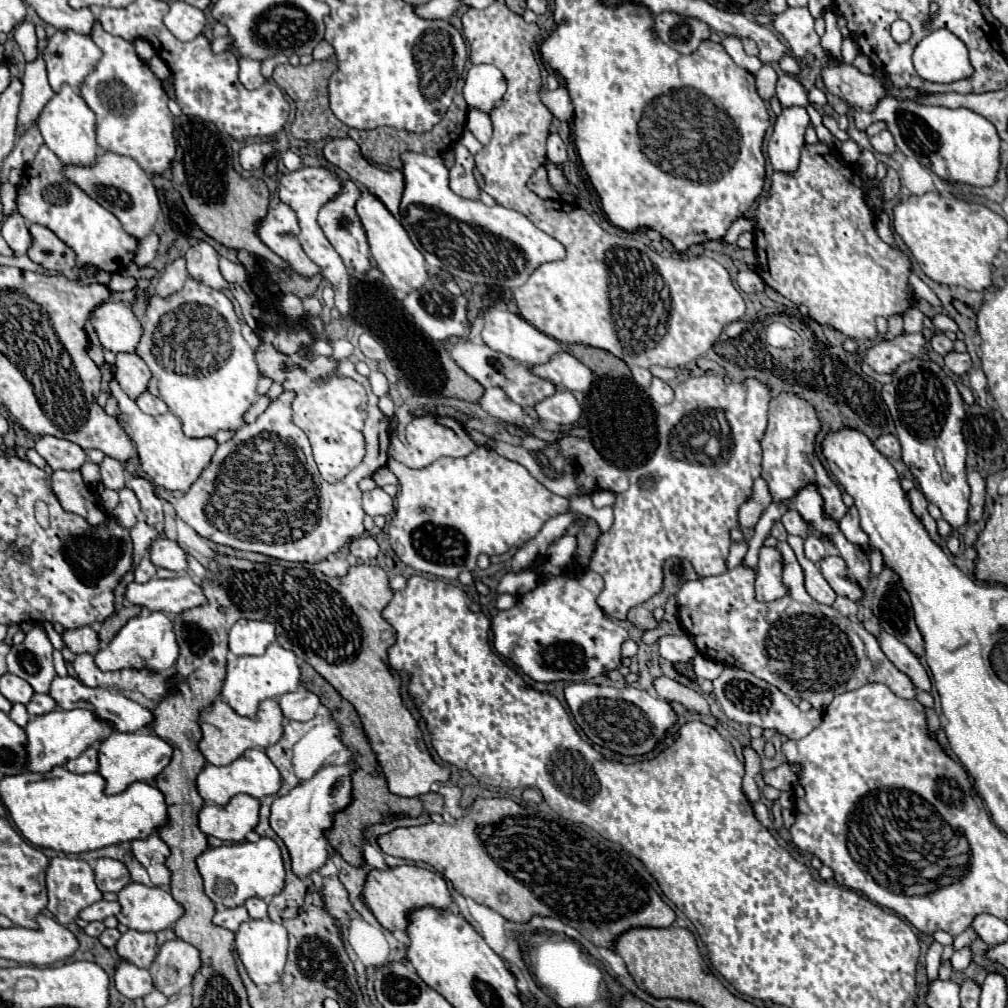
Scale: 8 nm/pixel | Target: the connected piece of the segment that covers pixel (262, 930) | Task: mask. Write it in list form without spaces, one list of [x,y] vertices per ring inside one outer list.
[[[263,918],[263,920],[249,920],[243,922],[237,936],[235,936],[235,944],[237,944],[237,954],[249,974],[249,978],[261,986],[261,984],[275,984],[281,980],[283,974],[283,966],[287,960],[287,930],[273,922],[271,918]]]

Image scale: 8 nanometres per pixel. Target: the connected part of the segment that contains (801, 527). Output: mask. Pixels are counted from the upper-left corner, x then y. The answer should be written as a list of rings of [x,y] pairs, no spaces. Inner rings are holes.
[[[795,510],[785,512],[783,518],[781,518],[781,522],[783,522],[783,526],[785,526],[785,530],[787,530],[789,534],[797,534],[797,536],[801,536],[801,538],[805,538],[807,534],[811,534],[811,526],[809,526],[809,524],[801,518],[801,514],[797,514]]]

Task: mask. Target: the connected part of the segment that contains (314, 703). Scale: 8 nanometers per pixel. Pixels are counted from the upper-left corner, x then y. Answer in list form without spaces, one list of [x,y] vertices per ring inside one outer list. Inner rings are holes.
[[[299,688],[295,692],[289,692],[289,694],[283,694],[279,700],[279,706],[283,710],[283,716],[287,720],[299,720],[299,722],[305,722],[305,720],[311,720],[321,702],[319,702],[319,696],[305,690],[305,688]]]

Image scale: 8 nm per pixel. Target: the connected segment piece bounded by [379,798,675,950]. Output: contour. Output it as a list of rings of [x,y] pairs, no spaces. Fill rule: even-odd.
[[[509,798],[477,800],[457,826],[431,822],[417,828],[397,828],[391,834],[381,836],[379,846],[385,854],[433,866],[449,882],[453,882],[457,892],[465,898],[473,898],[477,904],[493,908],[505,920],[523,924],[533,916],[559,918],[563,924],[579,928],[585,938],[601,948],[613,950],[615,940],[625,930],[667,928],[675,922],[675,912],[663,902],[659,892],[643,878],[643,874],[635,870],[641,868],[639,862],[619,844],[601,838],[585,824],[569,822],[539,806],[519,806]],[[575,910],[579,910],[579,922],[575,916],[573,920],[567,918],[567,914]]]

